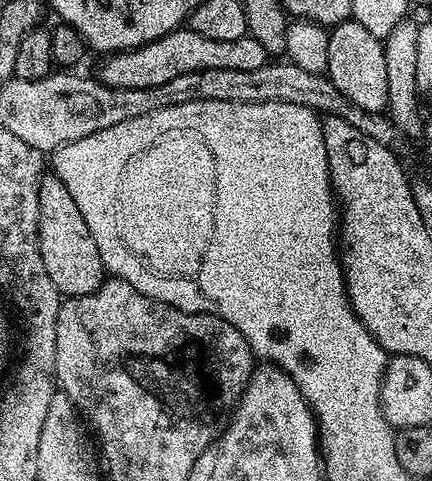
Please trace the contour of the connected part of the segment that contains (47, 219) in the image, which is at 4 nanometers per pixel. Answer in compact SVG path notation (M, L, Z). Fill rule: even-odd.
M55 172L45 173L38 188L38 248L42 252L42 264L46 264L50 280L54 280L54 288L58 288L64 298L86 296L104 283L106 271L102 264L102 256L98 256L98 244L94 244L90 228L86 228L86 220L82 220L82 212L78 212L78 204L74 204L66 184L58 180Z

